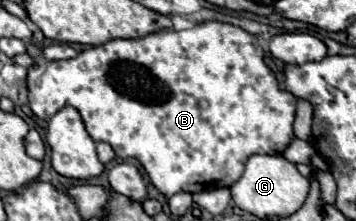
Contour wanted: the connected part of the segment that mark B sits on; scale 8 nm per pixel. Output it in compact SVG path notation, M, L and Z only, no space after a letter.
M203 22L191 30L167 30L167 32L155 32L147 34L137 40L109 40L101 46L89 46L83 52L79 52L71 60L57 60L57 62L39 62L35 64L27 74L27 86L29 86L29 106L37 118L51 118L55 112L59 112L65 106L73 106L79 110L79 114L85 120L85 128L91 134L95 142L107 142L115 150L119 158L137 158L149 176L151 184L171 198L177 192L201 192L201 190L213 190L213 188L229 188L233 182L237 182L243 174L243 166L249 156L253 154L283 154L283 150L289 146L289 142L295 138L293 134L293 120L296 114L296 98L287 92L279 90L277 78L273 70L263 62L263 48L259 42L247 34L245 30L221 24L221 22Z

